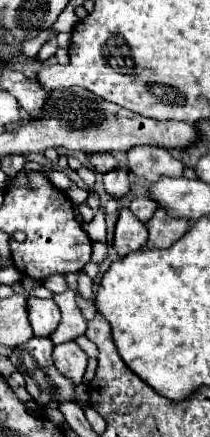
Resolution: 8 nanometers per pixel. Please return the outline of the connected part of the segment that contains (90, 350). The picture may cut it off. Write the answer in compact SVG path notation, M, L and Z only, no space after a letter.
M80 335L80 337L76 339L76 345L78 345L88 357L92 357L92 359L98 357L98 347L96 347L96 343L92 343L86 335Z

